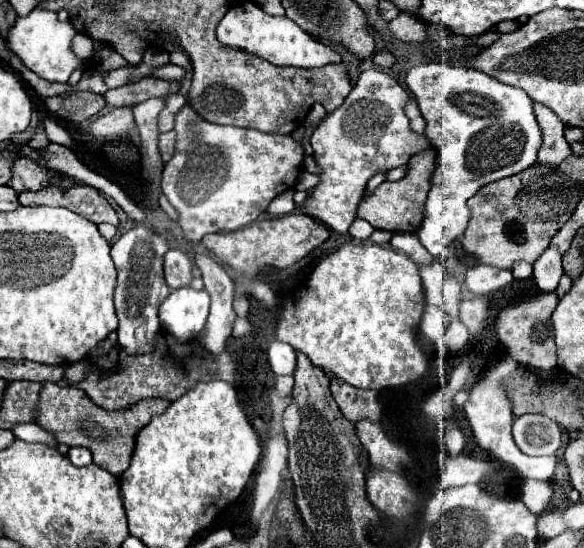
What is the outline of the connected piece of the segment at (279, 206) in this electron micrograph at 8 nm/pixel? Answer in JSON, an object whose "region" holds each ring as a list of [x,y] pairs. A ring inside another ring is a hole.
{"region":[[[287,190],[283,194],[279,194],[271,204],[269,204],[269,214],[273,216],[281,216],[287,212],[295,210],[295,202],[293,202],[293,190]]]}

